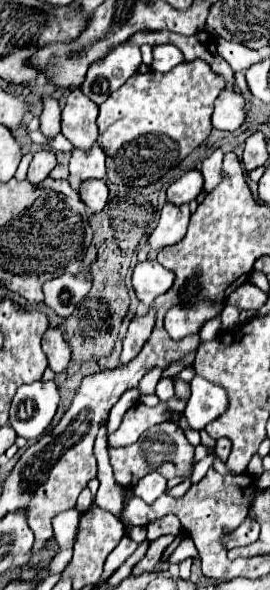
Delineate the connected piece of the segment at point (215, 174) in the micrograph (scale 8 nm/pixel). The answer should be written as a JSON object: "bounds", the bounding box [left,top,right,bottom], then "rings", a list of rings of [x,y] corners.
{"bounds":[201,149,223,193],"rings":[[[217,149],[213,155],[209,155],[203,165],[201,165],[201,173],[203,173],[203,191],[205,193],[211,193],[223,179],[223,169],[221,169],[221,163],[223,163],[223,151]]]}

